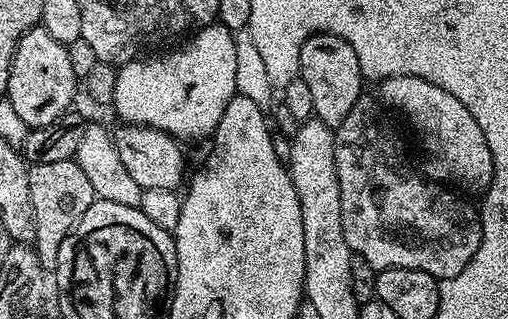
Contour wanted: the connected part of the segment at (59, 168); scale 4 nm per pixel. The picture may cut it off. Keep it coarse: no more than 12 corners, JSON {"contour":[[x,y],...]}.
{"contour":[[75,160],[31,166],[34,248],[52,271],[98,198]]}

